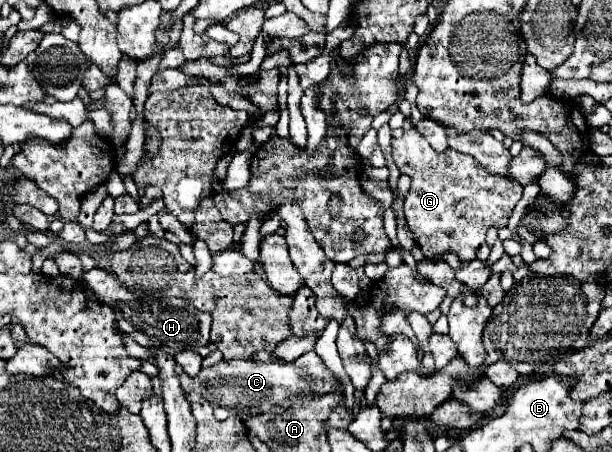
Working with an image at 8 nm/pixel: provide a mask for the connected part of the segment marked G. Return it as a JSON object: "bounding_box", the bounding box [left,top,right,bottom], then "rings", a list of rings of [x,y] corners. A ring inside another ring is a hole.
{"bounding_box":[391,130,523,262],"rings":[[[409,130],[401,138],[393,138],[391,148],[393,148],[393,162],[397,164],[397,168],[403,174],[411,176],[411,180],[413,180],[411,190],[405,198],[405,220],[407,220],[409,230],[413,232],[415,242],[419,244],[419,248],[423,250],[427,260],[431,260],[433,256],[443,254],[443,252],[455,252],[461,262],[475,260],[477,248],[485,242],[487,228],[489,226],[497,226],[497,228],[507,226],[507,220],[509,220],[515,204],[521,200],[521,192],[523,192],[521,184],[517,184],[509,178],[489,174],[485,168],[481,168],[481,164],[473,156],[455,152],[453,148],[447,148],[441,154],[435,152],[417,130]]]}

